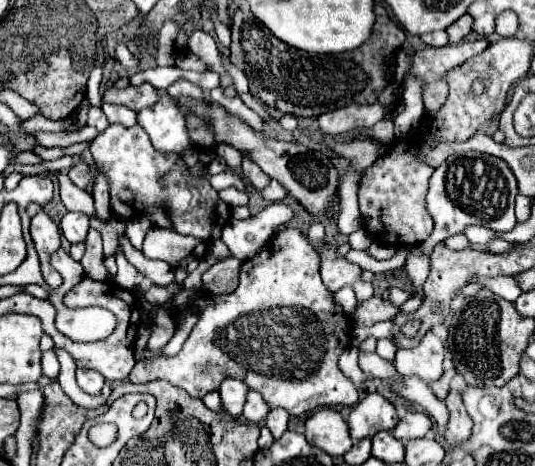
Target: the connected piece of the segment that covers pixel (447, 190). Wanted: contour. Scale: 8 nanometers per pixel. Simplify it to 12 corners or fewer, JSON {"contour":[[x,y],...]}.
{"contour":[[449,156],[429,178],[435,222],[419,246],[515,228],[517,180],[501,158]]}

